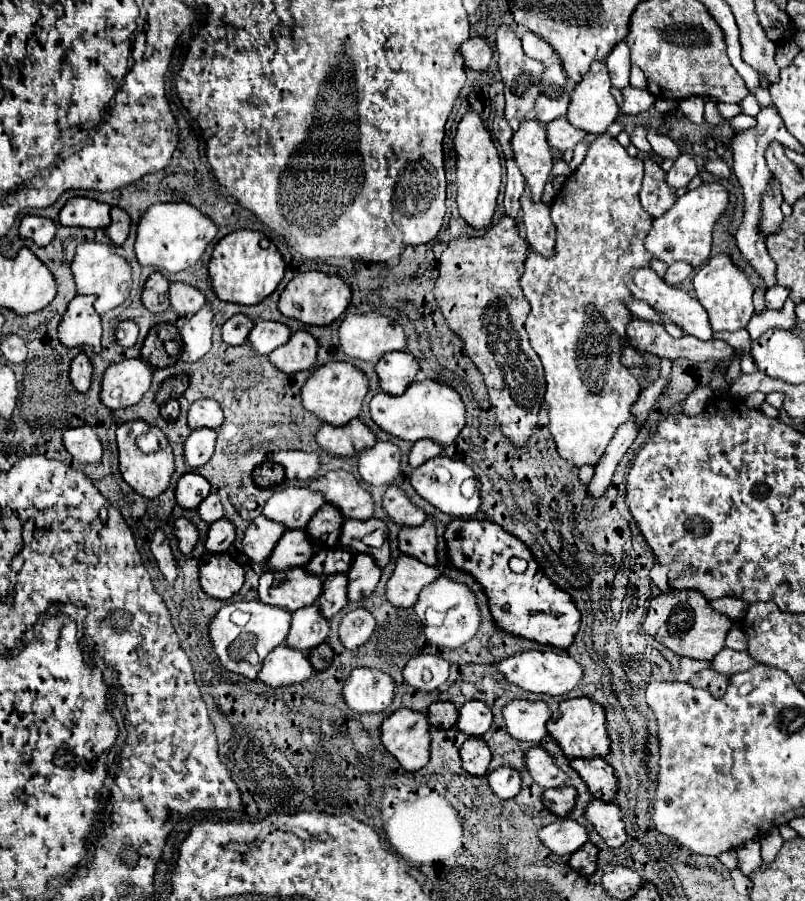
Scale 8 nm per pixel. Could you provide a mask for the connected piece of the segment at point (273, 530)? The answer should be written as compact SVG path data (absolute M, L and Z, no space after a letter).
M255 517L243 537L243 553L255 561L255 563L265 563L269 561L279 537L283 535L283 523L271 521L269 517Z

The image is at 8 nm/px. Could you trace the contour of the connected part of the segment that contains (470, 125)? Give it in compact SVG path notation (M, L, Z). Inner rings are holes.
M465 111L457 135L455 135L455 153L457 153L457 205L461 217L475 229L487 227L495 213L497 195L501 187L501 159L495 149L493 137L485 127L481 113Z

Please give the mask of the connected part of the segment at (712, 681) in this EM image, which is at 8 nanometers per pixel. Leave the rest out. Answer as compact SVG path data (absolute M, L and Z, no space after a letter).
M705 669L701 673L695 673L689 683L695 685L695 687L703 687L703 689L709 689L711 693L715 693L715 697L721 697L727 689L731 681L731 675L723 675L719 671L713 671L713 669Z

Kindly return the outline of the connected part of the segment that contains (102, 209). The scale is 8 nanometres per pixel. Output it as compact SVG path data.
M71 197L59 213L59 223L69 227L107 227L111 221L111 207L89 197Z

